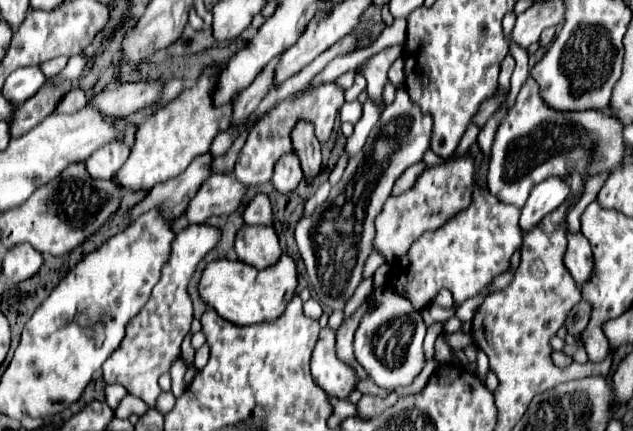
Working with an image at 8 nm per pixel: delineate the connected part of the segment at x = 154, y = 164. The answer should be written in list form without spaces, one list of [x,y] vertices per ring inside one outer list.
[[[206,68],[204,74],[196,80],[196,84],[188,90],[184,90],[174,102],[158,108],[148,120],[144,120],[136,134],[130,158],[126,164],[118,170],[116,182],[128,190],[150,190],[158,182],[166,182],[170,178],[176,178],[182,174],[188,164],[204,154],[210,148],[210,142],[216,134],[226,132],[230,126],[232,116],[232,104],[214,108],[210,102],[210,92],[214,90],[214,76],[218,74],[218,68]]]

